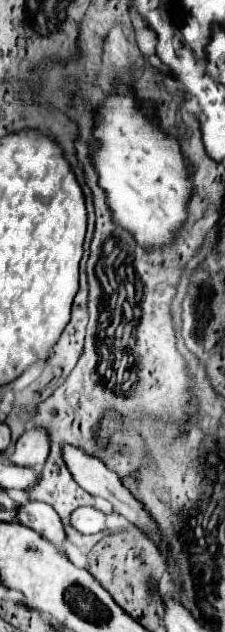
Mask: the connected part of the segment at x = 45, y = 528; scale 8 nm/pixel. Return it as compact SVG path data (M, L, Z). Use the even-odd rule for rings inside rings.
M43 502L23 504L23 510L19 510L19 524L29 526L31 530L39 532L55 548L65 552L67 534L65 534L65 528L63 528L59 514L51 506L43 504Z

